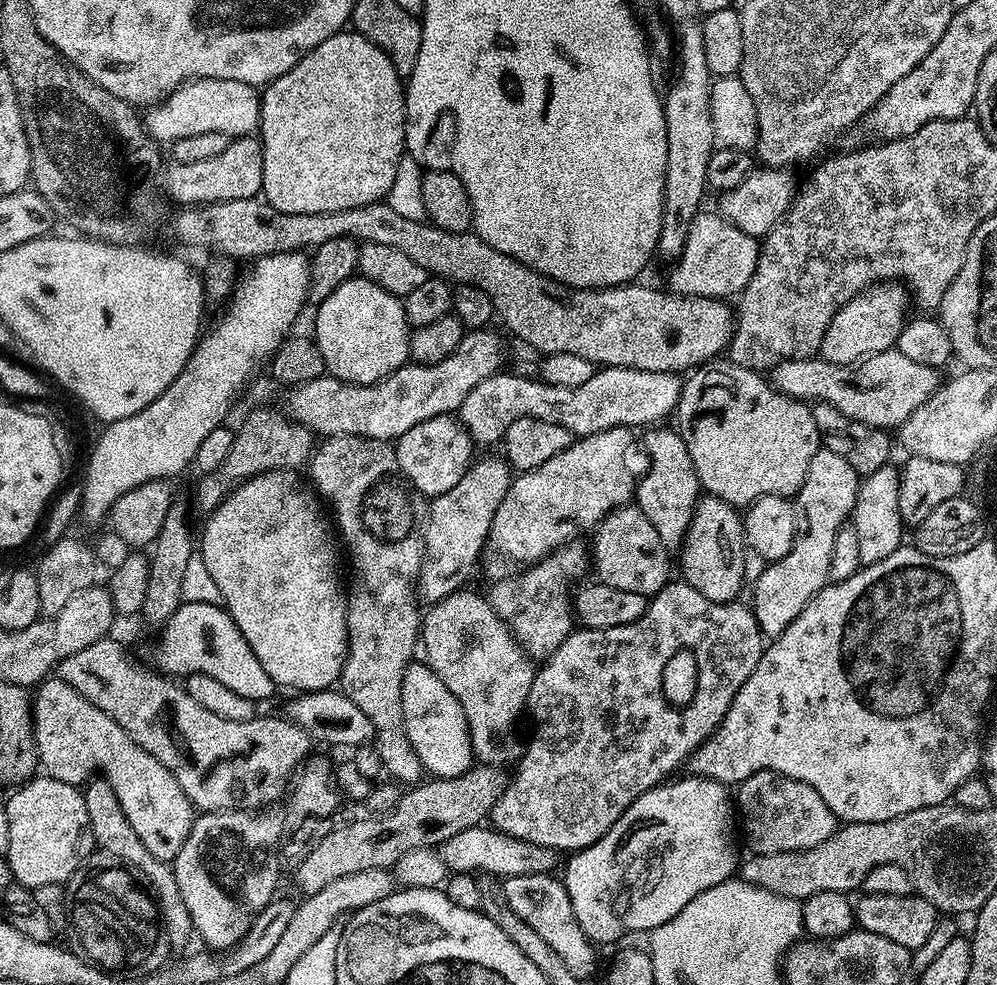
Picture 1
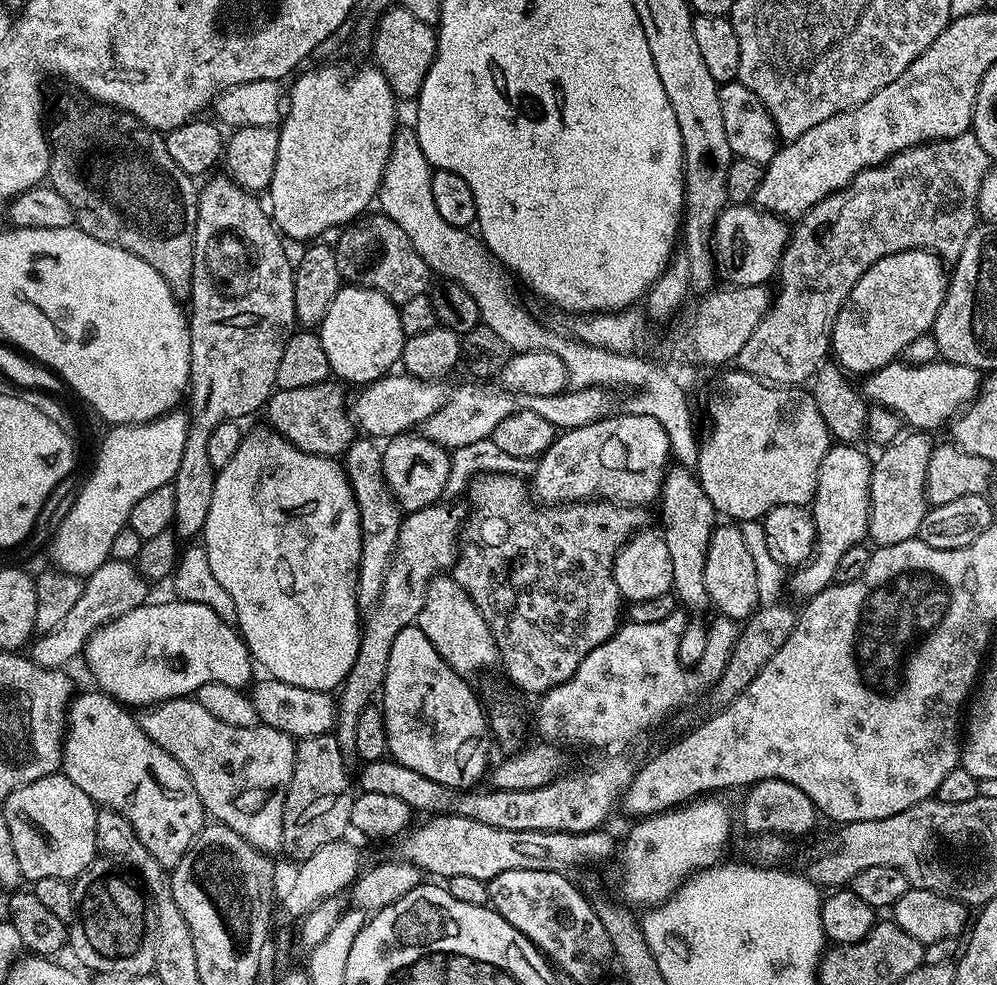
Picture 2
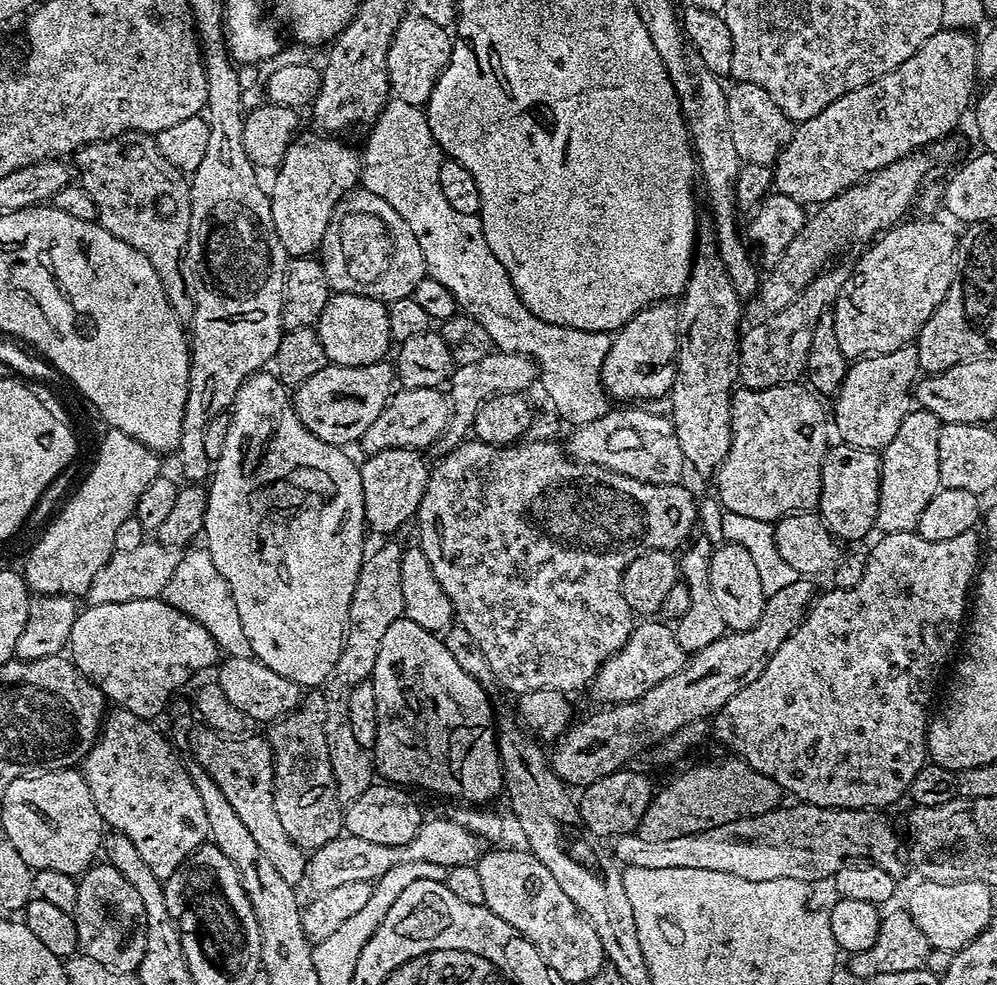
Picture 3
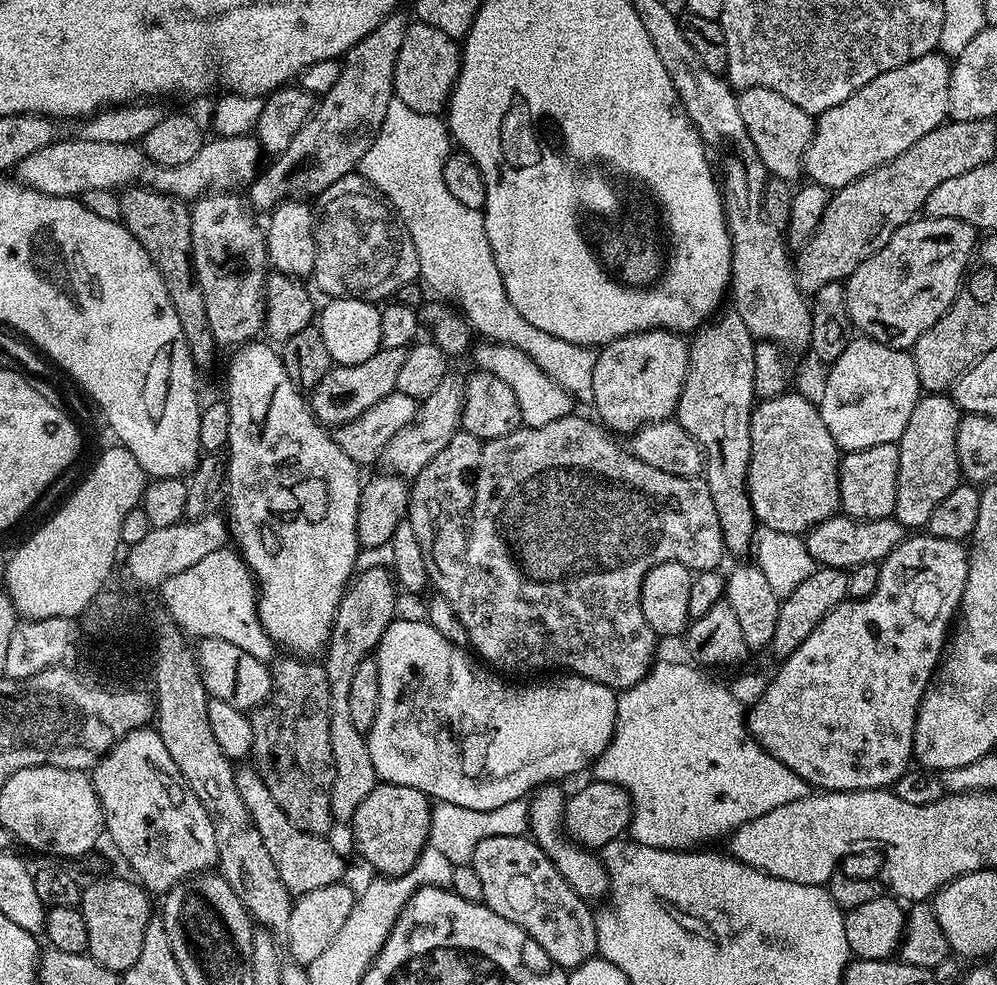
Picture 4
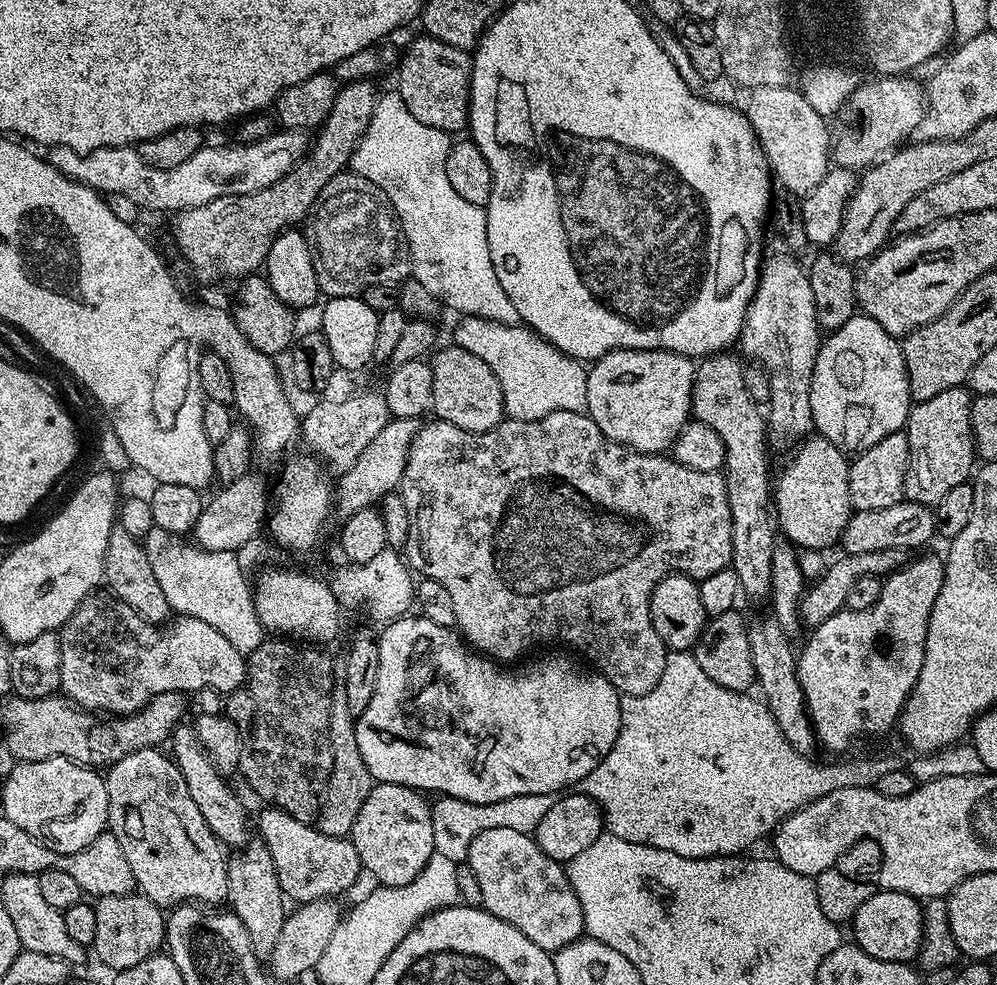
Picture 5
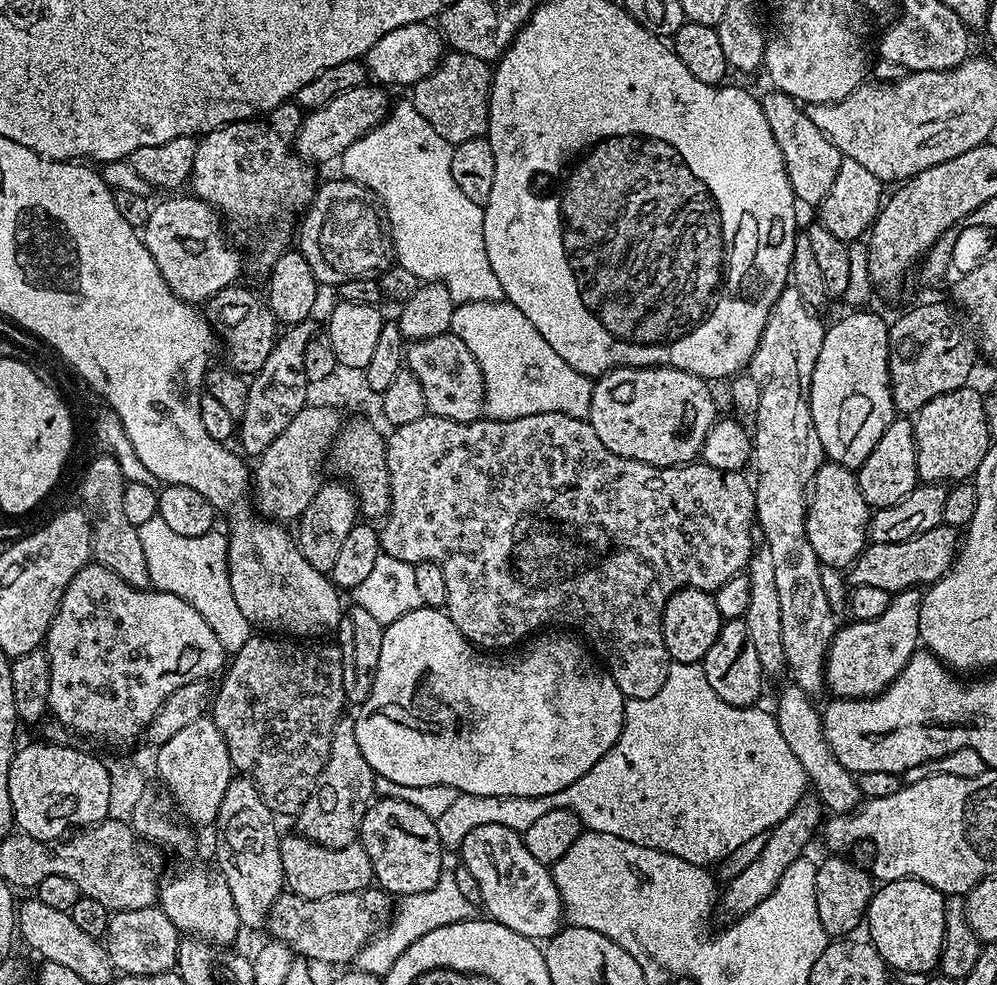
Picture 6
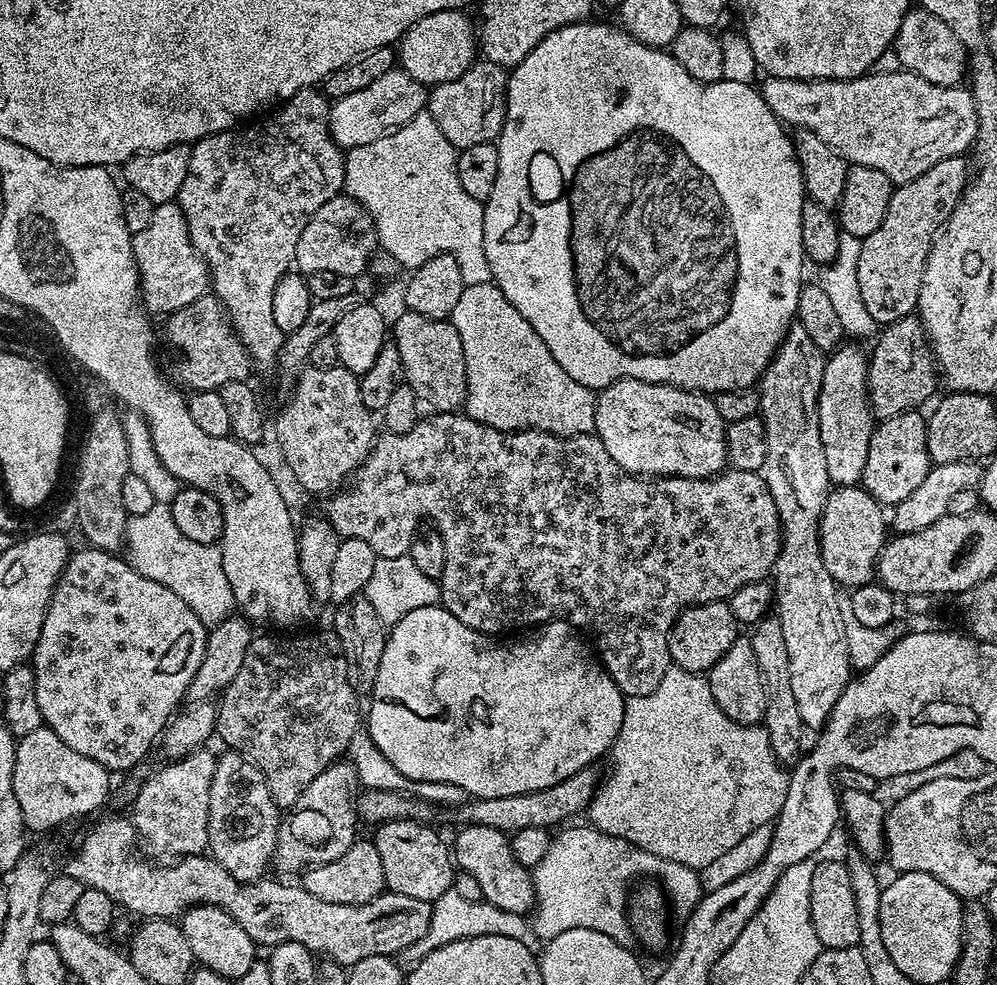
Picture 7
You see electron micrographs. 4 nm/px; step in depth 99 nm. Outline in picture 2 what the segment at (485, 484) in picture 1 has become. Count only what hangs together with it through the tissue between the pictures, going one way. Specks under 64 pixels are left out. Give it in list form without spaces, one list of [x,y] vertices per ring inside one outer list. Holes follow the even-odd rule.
[[[444,502],[407,513],[401,519],[396,552],[386,570],[380,597],[363,621],[358,656],[338,689],[334,735],[345,753],[354,753],[354,729],[358,727],[358,718],[369,707],[371,700],[368,699],[384,687],[386,662],[390,662],[390,646],[398,630],[416,623],[422,602],[426,602],[428,581],[447,573],[455,565],[461,531],[462,516],[447,508]]]

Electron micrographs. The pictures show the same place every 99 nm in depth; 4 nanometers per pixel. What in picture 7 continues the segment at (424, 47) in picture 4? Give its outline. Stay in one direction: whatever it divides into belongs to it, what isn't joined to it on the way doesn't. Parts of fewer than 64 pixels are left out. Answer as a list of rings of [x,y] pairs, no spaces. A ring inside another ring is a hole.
[[[477,58],[458,78],[435,85],[429,91],[426,111],[446,134],[446,142],[457,148],[493,143],[499,137],[506,114],[508,72],[494,62]]]

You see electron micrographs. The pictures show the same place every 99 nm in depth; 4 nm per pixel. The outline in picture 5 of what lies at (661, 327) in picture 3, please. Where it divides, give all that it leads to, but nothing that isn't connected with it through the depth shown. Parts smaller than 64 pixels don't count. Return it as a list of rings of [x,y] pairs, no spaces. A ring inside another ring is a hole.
[[[622,350],[608,352],[588,368],[586,382],[586,412],[592,421],[610,438],[636,452],[664,454],[672,447],[684,425],[692,416],[692,387],[696,381],[693,357],[666,350]]]

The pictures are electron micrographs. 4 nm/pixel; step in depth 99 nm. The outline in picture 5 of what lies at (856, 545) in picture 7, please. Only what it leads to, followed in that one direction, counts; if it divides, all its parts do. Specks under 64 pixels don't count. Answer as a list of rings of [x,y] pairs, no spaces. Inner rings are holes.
[[[819,434],[805,439],[793,452],[796,453],[780,477],[774,480],[775,523],[797,549],[828,550],[831,544],[841,543],[854,511],[850,502],[849,457]]]

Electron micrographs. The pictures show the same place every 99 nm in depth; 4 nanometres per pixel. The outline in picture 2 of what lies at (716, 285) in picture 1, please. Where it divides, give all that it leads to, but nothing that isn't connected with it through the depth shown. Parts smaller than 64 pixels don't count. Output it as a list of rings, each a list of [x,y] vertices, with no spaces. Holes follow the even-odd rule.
[[[751,203],[728,204],[718,214],[712,231],[712,254],[716,257],[719,279],[738,288],[767,285],[768,279],[777,275],[789,235],[789,221],[774,213],[765,212]]]

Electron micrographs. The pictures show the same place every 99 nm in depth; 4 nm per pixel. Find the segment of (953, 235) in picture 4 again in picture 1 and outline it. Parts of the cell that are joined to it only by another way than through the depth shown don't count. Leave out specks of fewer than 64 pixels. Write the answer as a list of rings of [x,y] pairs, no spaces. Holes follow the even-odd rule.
[[[900,282],[865,288],[830,318],[830,326],[826,326],[826,334],[820,343],[819,359],[831,364],[859,364],[867,356],[895,349],[910,316],[908,300],[910,304],[909,289]]]

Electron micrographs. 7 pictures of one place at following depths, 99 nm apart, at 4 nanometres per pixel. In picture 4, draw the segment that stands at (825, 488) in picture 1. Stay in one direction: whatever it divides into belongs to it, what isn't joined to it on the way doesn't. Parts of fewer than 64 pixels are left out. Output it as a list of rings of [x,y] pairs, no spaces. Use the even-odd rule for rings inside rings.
[[[899,443],[844,452],[840,458],[840,508],[854,520],[887,520],[896,511]]]

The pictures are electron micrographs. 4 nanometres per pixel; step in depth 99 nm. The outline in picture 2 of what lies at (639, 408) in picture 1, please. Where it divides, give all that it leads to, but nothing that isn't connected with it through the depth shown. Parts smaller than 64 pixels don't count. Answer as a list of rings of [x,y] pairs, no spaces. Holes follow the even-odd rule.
[[[472,382],[476,384],[464,384],[461,388],[452,388],[448,401],[437,412],[424,421],[422,434],[428,440],[433,440],[443,448],[455,450],[455,448],[468,448],[479,440],[487,441],[492,435],[494,426],[502,422],[515,412],[522,409],[530,410],[534,414],[542,414],[546,422],[550,422],[557,430],[567,430],[586,426],[595,420],[603,420],[613,411],[612,400],[603,388],[579,388],[577,390],[565,390],[557,396],[520,396],[517,392],[510,392],[501,388],[496,382]]]

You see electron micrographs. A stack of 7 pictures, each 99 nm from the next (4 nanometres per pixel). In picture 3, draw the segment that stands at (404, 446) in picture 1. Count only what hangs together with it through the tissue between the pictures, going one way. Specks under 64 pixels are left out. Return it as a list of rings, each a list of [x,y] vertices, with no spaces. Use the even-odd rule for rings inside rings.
[[[391,448],[363,457],[359,465],[364,495],[364,522],[376,532],[396,532],[415,517],[422,496],[426,494],[430,464],[415,448]]]

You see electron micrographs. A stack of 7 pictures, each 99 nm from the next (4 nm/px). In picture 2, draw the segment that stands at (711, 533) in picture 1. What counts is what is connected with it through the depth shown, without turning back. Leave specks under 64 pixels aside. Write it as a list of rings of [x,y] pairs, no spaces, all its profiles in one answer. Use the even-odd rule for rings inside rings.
[[[724,522],[712,529],[710,546],[706,554],[706,582],[711,607],[719,615],[729,620],[743,622],[756,611],[759,605],[758,581],[754,561],[746,550],[739,527],[732,522]]]

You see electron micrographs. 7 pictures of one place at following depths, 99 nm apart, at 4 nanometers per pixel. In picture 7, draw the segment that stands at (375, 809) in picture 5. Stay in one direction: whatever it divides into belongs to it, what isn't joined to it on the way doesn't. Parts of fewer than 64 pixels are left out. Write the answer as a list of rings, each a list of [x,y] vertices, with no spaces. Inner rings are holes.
[[[391,820],[375,829],[374,843],[382,857],[384,887],[389,892],[406,894],[406,898],[422,898],[435,902],[446,890],[453,888],[454,856],[444,840],[419,820]]]

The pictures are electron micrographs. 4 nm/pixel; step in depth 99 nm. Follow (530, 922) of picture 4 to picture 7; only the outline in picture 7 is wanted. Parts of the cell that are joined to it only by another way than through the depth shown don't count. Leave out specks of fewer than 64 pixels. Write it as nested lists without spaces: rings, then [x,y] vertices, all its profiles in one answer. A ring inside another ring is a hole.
[[[477,824],[467,825],[459,830],[461,832],[456,836],[456,848],[454,844],[454,860],[459,871],[474,874],[474,879],[478,882],[478,886],[482,886],[482,894],[488,903],[498,906],[502,910],[510,910],[519,916],[531,913],[536,903],[536,891],[532,885],[532,874],[529,869],[521,866],[514,858],[509,837],[490,826],[478,826]]]

